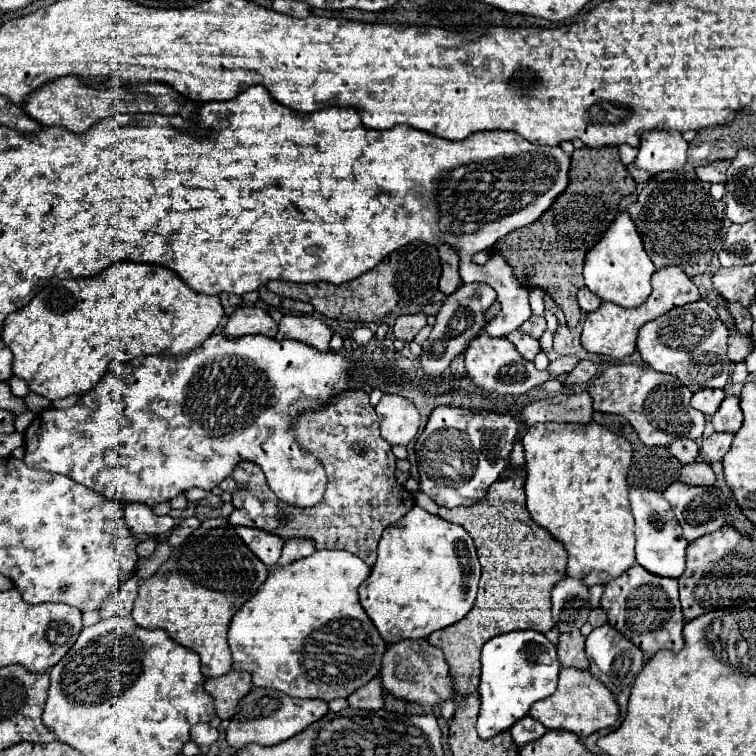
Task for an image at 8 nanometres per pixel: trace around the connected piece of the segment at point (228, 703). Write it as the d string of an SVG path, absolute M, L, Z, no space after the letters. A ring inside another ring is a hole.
M229 671L223 677L207 679L205 689L215 699L215 711L221 719L229 719L235 713L237 703L251 691L251 677L245 671Z

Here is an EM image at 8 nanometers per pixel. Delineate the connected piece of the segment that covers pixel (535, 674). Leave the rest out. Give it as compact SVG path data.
M511 631L489 639L481 649L481 711L477 719L477 733L481 739L491 739L507 731L515 721L525 717L531 705L553 695L557 687L559 661L555 645L539 631Z

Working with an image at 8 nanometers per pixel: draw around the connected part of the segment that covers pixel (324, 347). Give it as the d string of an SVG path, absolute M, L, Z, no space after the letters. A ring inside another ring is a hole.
M283 315L275 339L295 339L325 353L329 351L331 329L323 321L309 315Z

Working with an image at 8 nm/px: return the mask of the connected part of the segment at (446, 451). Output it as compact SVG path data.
M449 405L435 407L427 427L415 443L421 491L443 507L477 503L485 497L489 485L507 469L511 441L517 437L517 433L519 421L515 421L515 417L509 413L499 415Z

